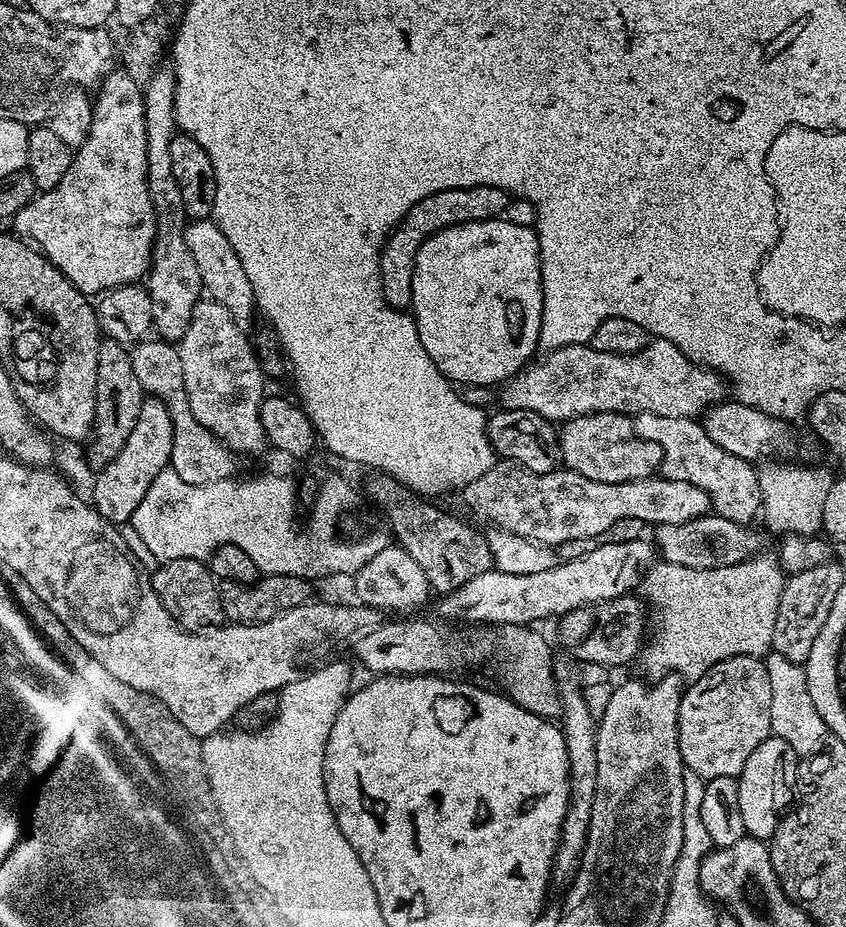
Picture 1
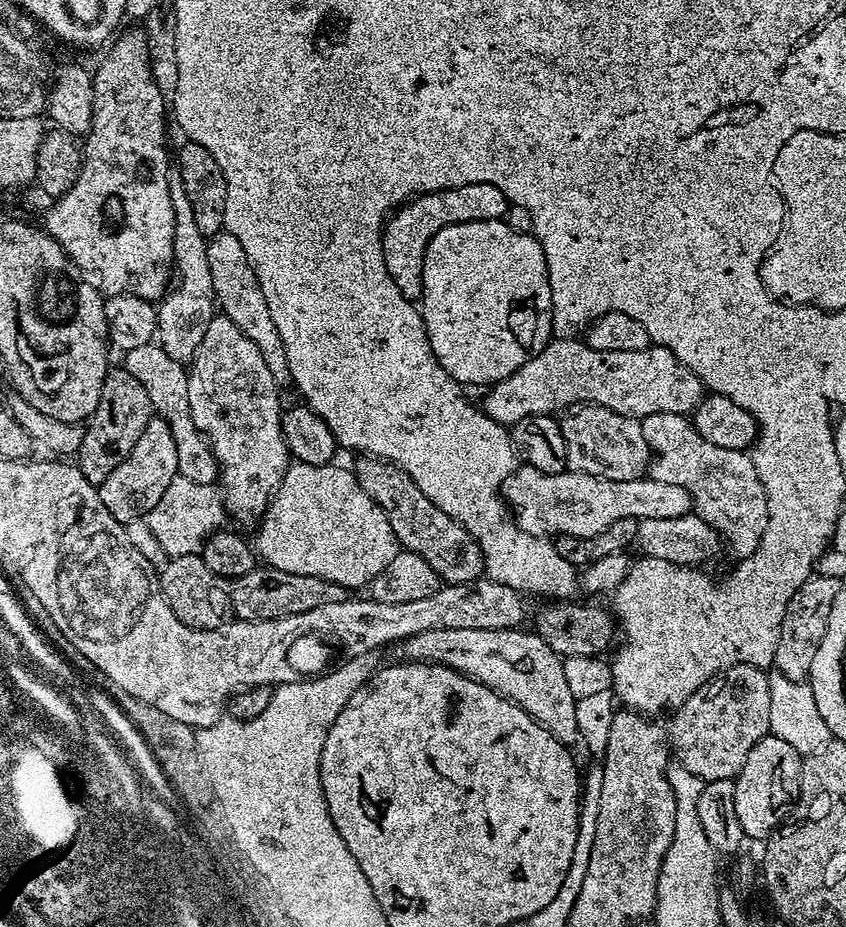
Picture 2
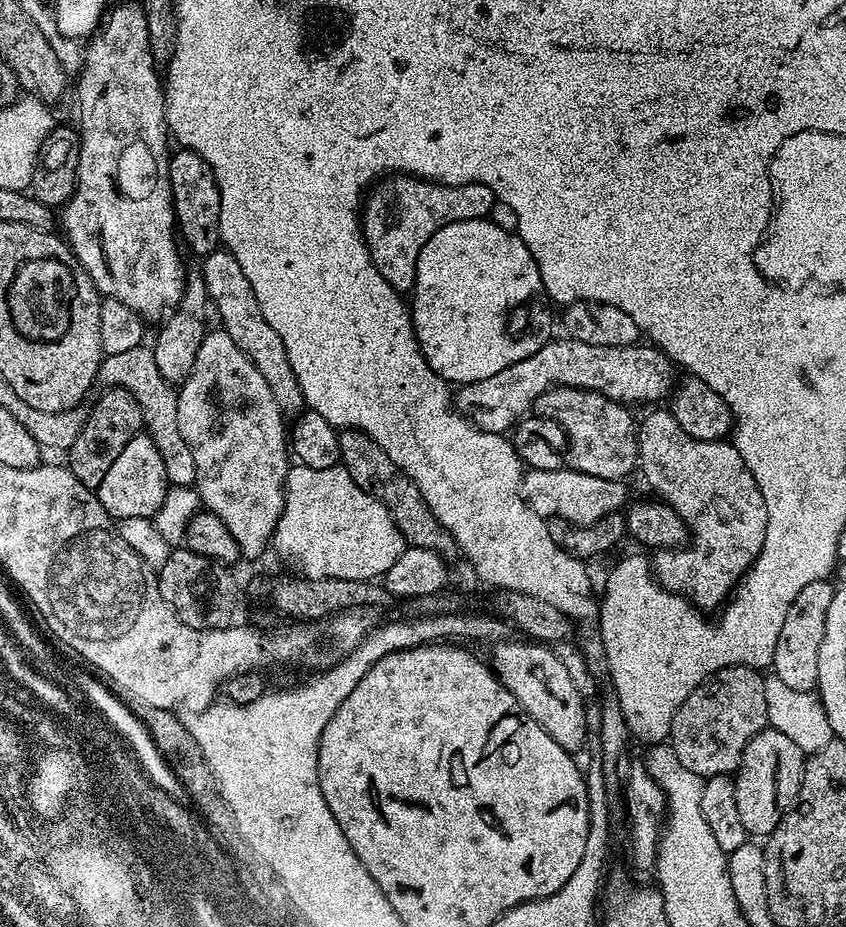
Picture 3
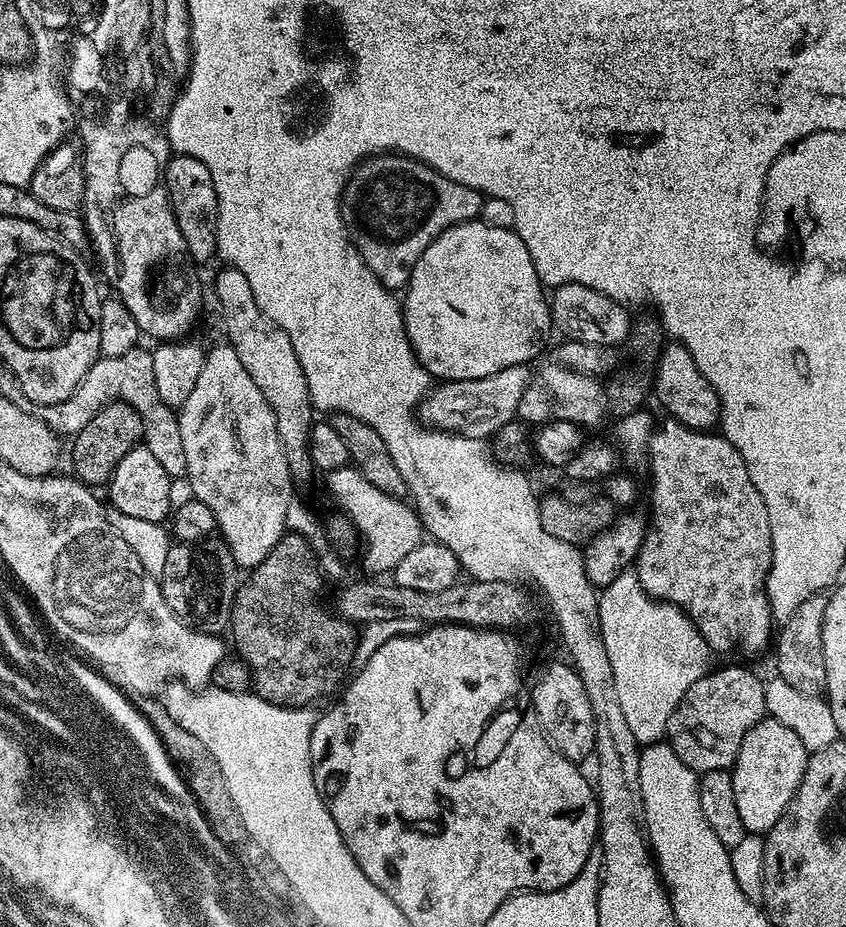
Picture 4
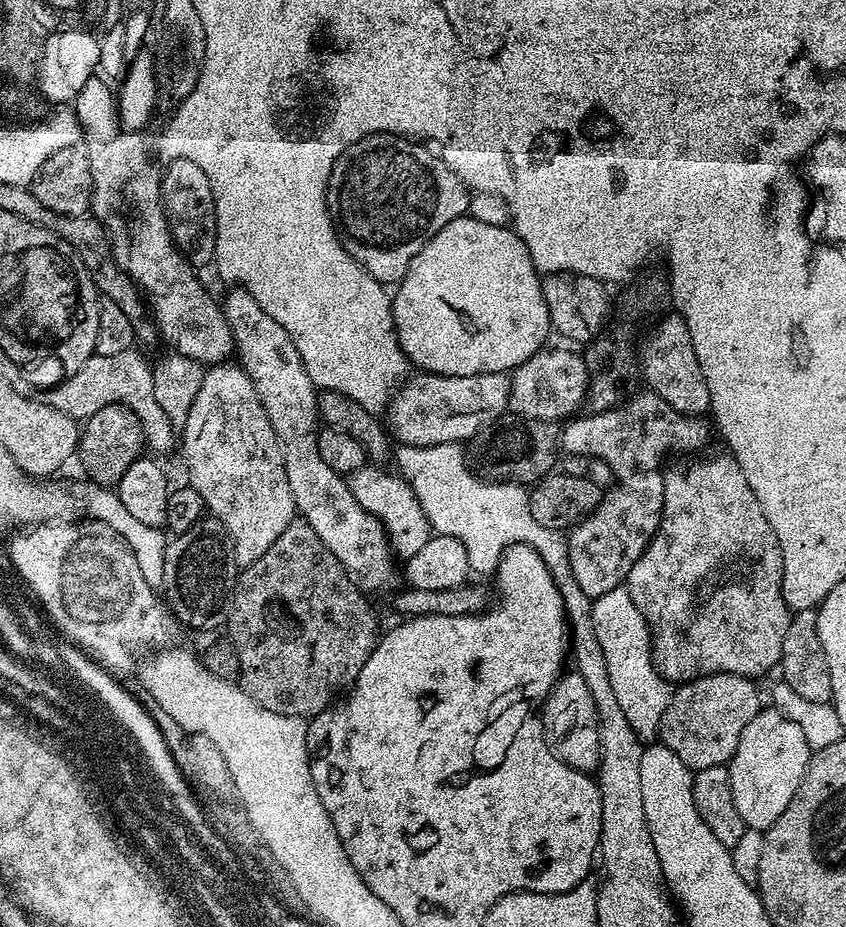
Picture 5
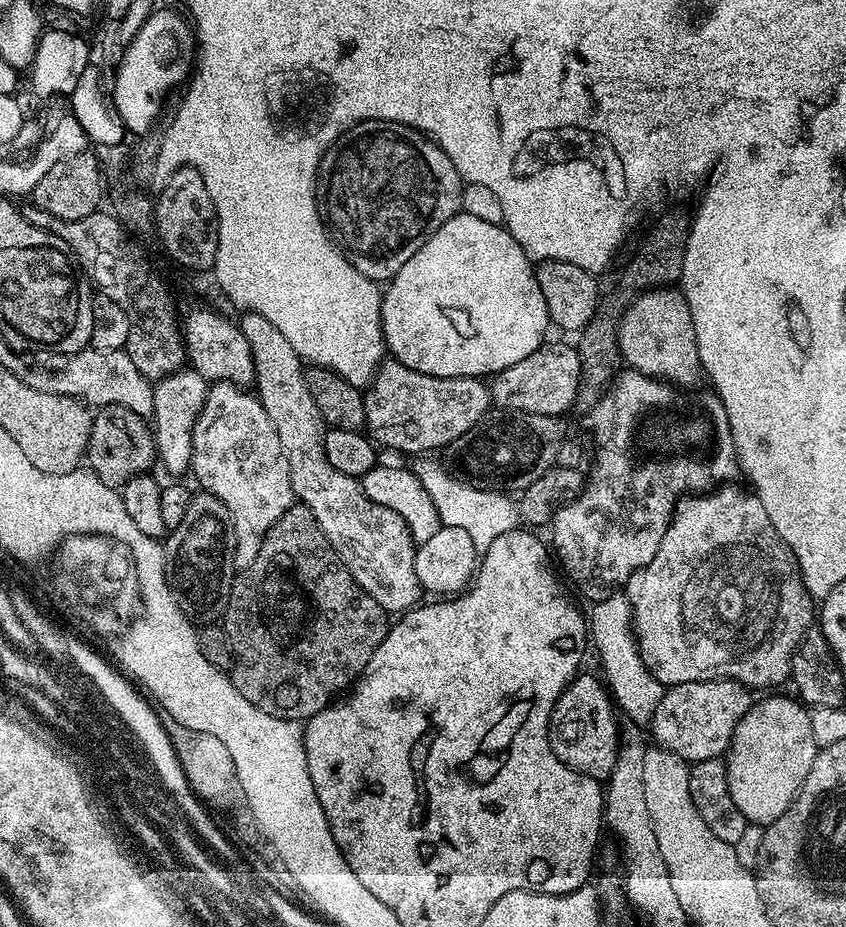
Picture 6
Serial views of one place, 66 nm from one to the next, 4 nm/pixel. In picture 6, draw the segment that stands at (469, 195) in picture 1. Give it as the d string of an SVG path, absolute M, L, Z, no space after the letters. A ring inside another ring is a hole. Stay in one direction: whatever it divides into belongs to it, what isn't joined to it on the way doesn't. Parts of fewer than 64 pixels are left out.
M363 120L361 124L344 131L328 147L320 159L318 176L322 187L318 192L318 200L336 247L343 252L349 264L356 267L356 271L370 280L387 281L395 276L403 264L410 262L412 255L424 245L426 237L437 223L436 212L440 212L441 221L456 215L457 205L448 204L444 197L448 192L448 184L444 181L447 172L450 172L448 157L436 145L436 141L404 124Z

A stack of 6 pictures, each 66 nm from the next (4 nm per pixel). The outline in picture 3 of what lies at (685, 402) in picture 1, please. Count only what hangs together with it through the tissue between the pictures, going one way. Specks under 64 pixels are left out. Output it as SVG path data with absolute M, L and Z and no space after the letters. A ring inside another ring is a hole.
M571 338L563 339L549 339L548 343L543 344L537 352L530 354L530 358L522 358L522 362L514 362L514 366L506 366L506 370L493 374L490 378L482 378L482 382L459 385L454 392L455 410L460 412L471 424L482 430L504 434L535 405L536 399L545 390L553 386L585 388L611 400L617 400L619 404L625 406L640 404L643 400L660 400L664 395L665 399L673 391L672 371L674 371L674 365L668 359L667 354L655 346L640 348L639 343L630 346L590 346L590 342L578 342Z

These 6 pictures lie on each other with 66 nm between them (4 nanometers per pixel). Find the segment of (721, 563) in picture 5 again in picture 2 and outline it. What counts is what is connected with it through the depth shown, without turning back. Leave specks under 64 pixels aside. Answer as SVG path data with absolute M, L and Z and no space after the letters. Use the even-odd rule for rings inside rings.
M678 412L650 414L640 420L640 425L651 456L647 475L658 482L682 486L692 500L694 512L725 541L740 544L741 557L759 548L768 521L768 507L766 490L758 478L758 470L754 470L751 455L706 442Z

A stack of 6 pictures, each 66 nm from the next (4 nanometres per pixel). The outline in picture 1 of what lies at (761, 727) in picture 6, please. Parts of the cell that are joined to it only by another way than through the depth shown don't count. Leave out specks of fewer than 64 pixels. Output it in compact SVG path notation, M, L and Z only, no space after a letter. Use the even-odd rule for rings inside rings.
M773 735L767 736L758 746L758 750L754 750L750 758L746 758L746 766L742 766L738 777L738 807L742 810L744 831L751 839L768 842L776 835L782 813L793 803L798 792L798 764L796 768L796 763L798 763L796 751L786 742L782 742L782 738Z

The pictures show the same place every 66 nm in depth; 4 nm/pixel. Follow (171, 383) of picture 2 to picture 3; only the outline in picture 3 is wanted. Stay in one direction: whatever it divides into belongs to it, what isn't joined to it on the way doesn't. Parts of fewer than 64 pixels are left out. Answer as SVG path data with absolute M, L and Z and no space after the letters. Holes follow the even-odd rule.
M141 346L134 350L125 350L123 354L104 356L100 362L99 383L108 388L126 390L138 402L144 415L144 428L147 435L162 454L162 462L166 466L166 478L169 485L184 487L195 485L196 467L192 448L186 446L186 438L182 438L182 430L178 430L178 392L167 380L162 378L162 370L158 370L158 362L154 362L151 347Z

